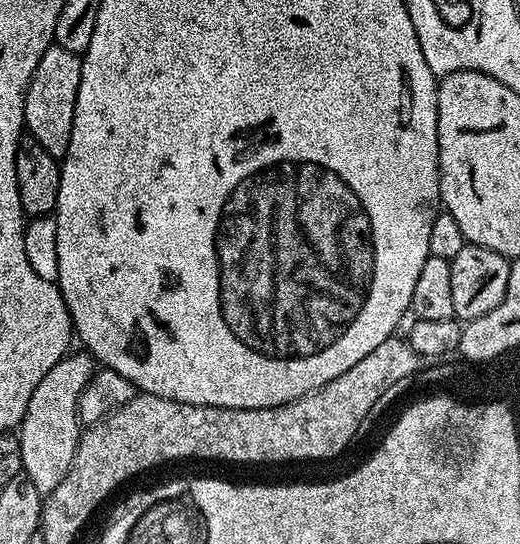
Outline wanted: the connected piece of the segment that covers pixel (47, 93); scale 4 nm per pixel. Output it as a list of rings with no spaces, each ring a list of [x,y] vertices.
[[[52,45],[45,49],[45,57],[37,61],[31,83],[27,87],[23,121],[26,134],[32,135],[52,157],[62,160],[69,149],[69,133],[73,129],[73,113],[77,105],[77,89],[81,85],[82,58],[69,49]]]

